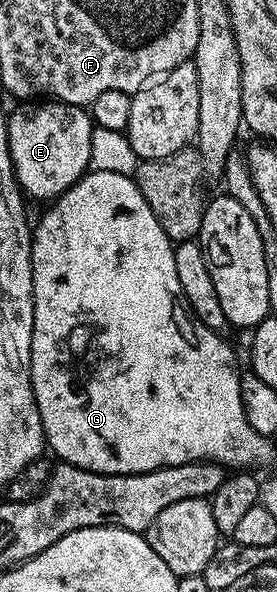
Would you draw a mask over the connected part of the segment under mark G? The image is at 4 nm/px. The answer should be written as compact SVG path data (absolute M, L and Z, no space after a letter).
M90 170L47 206L50 207L46 215L36 222L32 230L34 323L30 353L32 388L40 412L42 432L46 435L46 446L54 449L61 461L97 474L143 474L189 462L216 462L223 468L233 468L238 462L238 405L242 403L240 370L234 367L234 354L229 344L220 339L222 337L215 331L196 325L182 297L180 280L176 277L175 243L171 242L164 228L160 228L156 216L152 216L152 208L148 208L133 177Z

